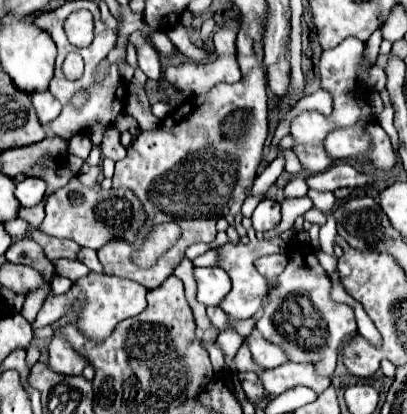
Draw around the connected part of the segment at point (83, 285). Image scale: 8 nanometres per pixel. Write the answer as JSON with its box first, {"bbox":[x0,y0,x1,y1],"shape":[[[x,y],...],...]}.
{"bbox":[34,272,146,340],"shape":[[[90,272],[86,278],[74,282],[74,286],[70,288],[70,292],[62,294],[62,296],[48,296],[42,310],[38,312],[36,320],[34,320],[34,330],[48,326],[56,320],[60,320],[64,316],[64,312],[70,306],[78,306],[80,310],[80,320],[78,320],[78,328],[80,332],[84,332],[88,338],[94,340],[104,340],[118,322],[132,318],[136,314],[140,314],[146,308],[146,288],[142,288],[138,282],[128,280],[128,278],[118,278],[118,276],[108,276],[108,274],[94,274]]]}

